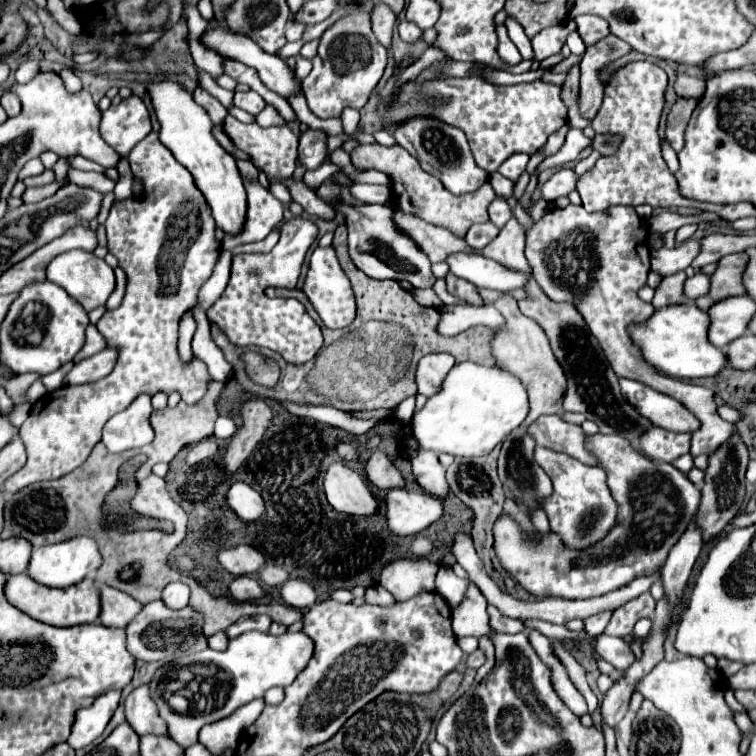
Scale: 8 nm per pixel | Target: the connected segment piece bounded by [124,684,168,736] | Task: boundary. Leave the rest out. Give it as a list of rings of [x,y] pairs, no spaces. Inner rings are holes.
[[[140,686],[136,688],[128,698],[126,698],[126,720],[128,724],[134,728],[136,734],[168,734],[164,720],[158,718],[156,714],[156,706],[148,696],[148,686]]]

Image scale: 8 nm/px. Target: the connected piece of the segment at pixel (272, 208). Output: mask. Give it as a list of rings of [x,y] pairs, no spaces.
[[[244,182],[244,186],[248,192],[248,226],[244,226],[244,234],[240,234],[240,238],[224,236],[224,250],[232,250],[238,244],[260,242],[284,220],[284,204],[278,198],[274,198],[264,186],[260,186],[258,182]]]

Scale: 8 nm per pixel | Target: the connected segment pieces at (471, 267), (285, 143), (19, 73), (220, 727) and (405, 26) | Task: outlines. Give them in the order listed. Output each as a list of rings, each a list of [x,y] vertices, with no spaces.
[[[454,252],[446,258],[446,262],[454,276],[464,278],[480,288],[512,290],[522,288],[526,282],[526,274],[508,270],[476,252]]]
[[[226,118],[222,124],[224,132],[228,132],[228,138],[234,142],[236,148],[246,152],[250,156],[250,162],[266,174],[268,182],[280,182],[292,176],[294,172],[294,162],[296,162],[296,148],[298,148],[298,136],[288,128],[288,126],[272,126],[272,128],[262,128],[258,124],[242,124],[236,118]]]
[[[29,60],[23,62],[15,72],[15,80],[17,83],[25,84],[29,82],[39,71],[40,61]]]
[[[264,700],[248,702],[236,714],[232,714],[232,718],[204,726],[198,734],[198,742],[210,748],[212,754],[222,754],[226,748],[237,748],[242,733],[260,716],[262,708]]]
[[[402,20],[402,22],[398,24],[398,32],[400,32],[400,38],[402,38],[404,42],[408,42],[408,44],[414,44],[414,42],[422,36],[422,30],[416,28],[416,24],[406,22],[406,20]]]

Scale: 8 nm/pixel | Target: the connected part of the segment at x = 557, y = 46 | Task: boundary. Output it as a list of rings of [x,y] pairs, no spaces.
[[[568,20],[560,26],[554,26],[554,28],[548,28],[548,30],[542,30],[540,34],[536,34],[536,38],[532,38],[532,48],[534,48],[536,60],[541,62],[552,54],[558,54],[562,50],[562,46],[566,44],[568,34],[574,30],[576,30],[574,20]]]

